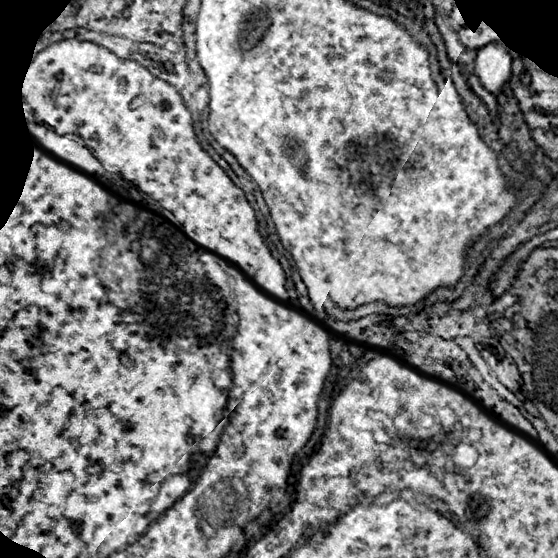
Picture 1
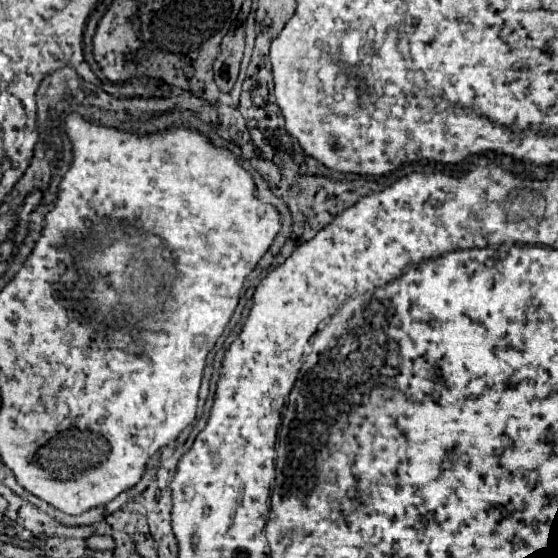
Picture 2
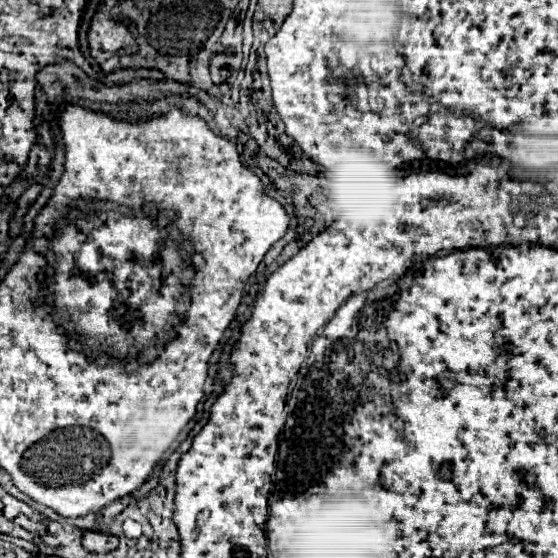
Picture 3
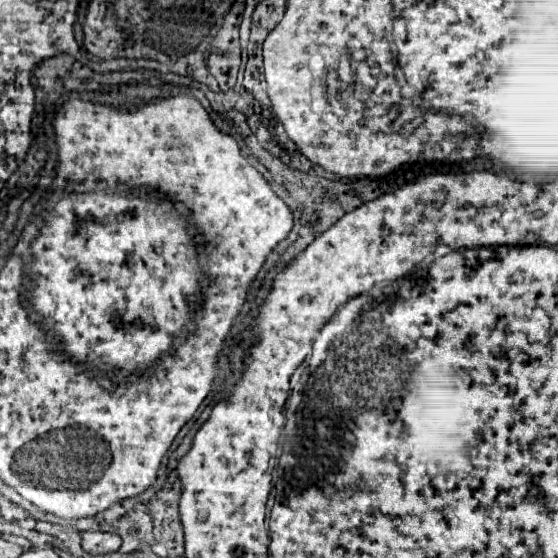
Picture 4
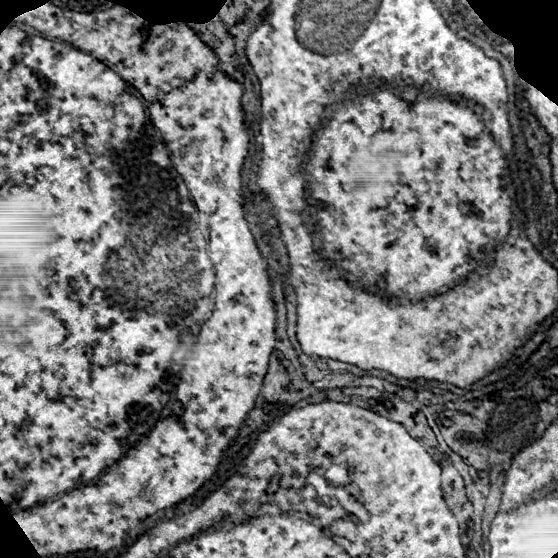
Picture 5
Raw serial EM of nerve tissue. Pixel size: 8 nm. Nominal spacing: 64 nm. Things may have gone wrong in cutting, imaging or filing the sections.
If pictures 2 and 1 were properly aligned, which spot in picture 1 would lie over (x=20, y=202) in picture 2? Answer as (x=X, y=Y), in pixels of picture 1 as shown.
(x=505, y=99)

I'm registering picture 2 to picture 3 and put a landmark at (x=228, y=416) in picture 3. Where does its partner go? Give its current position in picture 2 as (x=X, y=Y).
(x=228, y=416)

